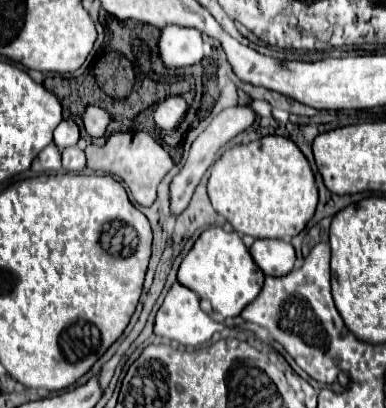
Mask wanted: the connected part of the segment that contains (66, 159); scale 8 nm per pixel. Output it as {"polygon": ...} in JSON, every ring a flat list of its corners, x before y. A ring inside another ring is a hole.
{"polygon":[[77,146,65,148,61,152,61,156,63,156,63,168,67,172,83,172,85,170,85,154]]}

